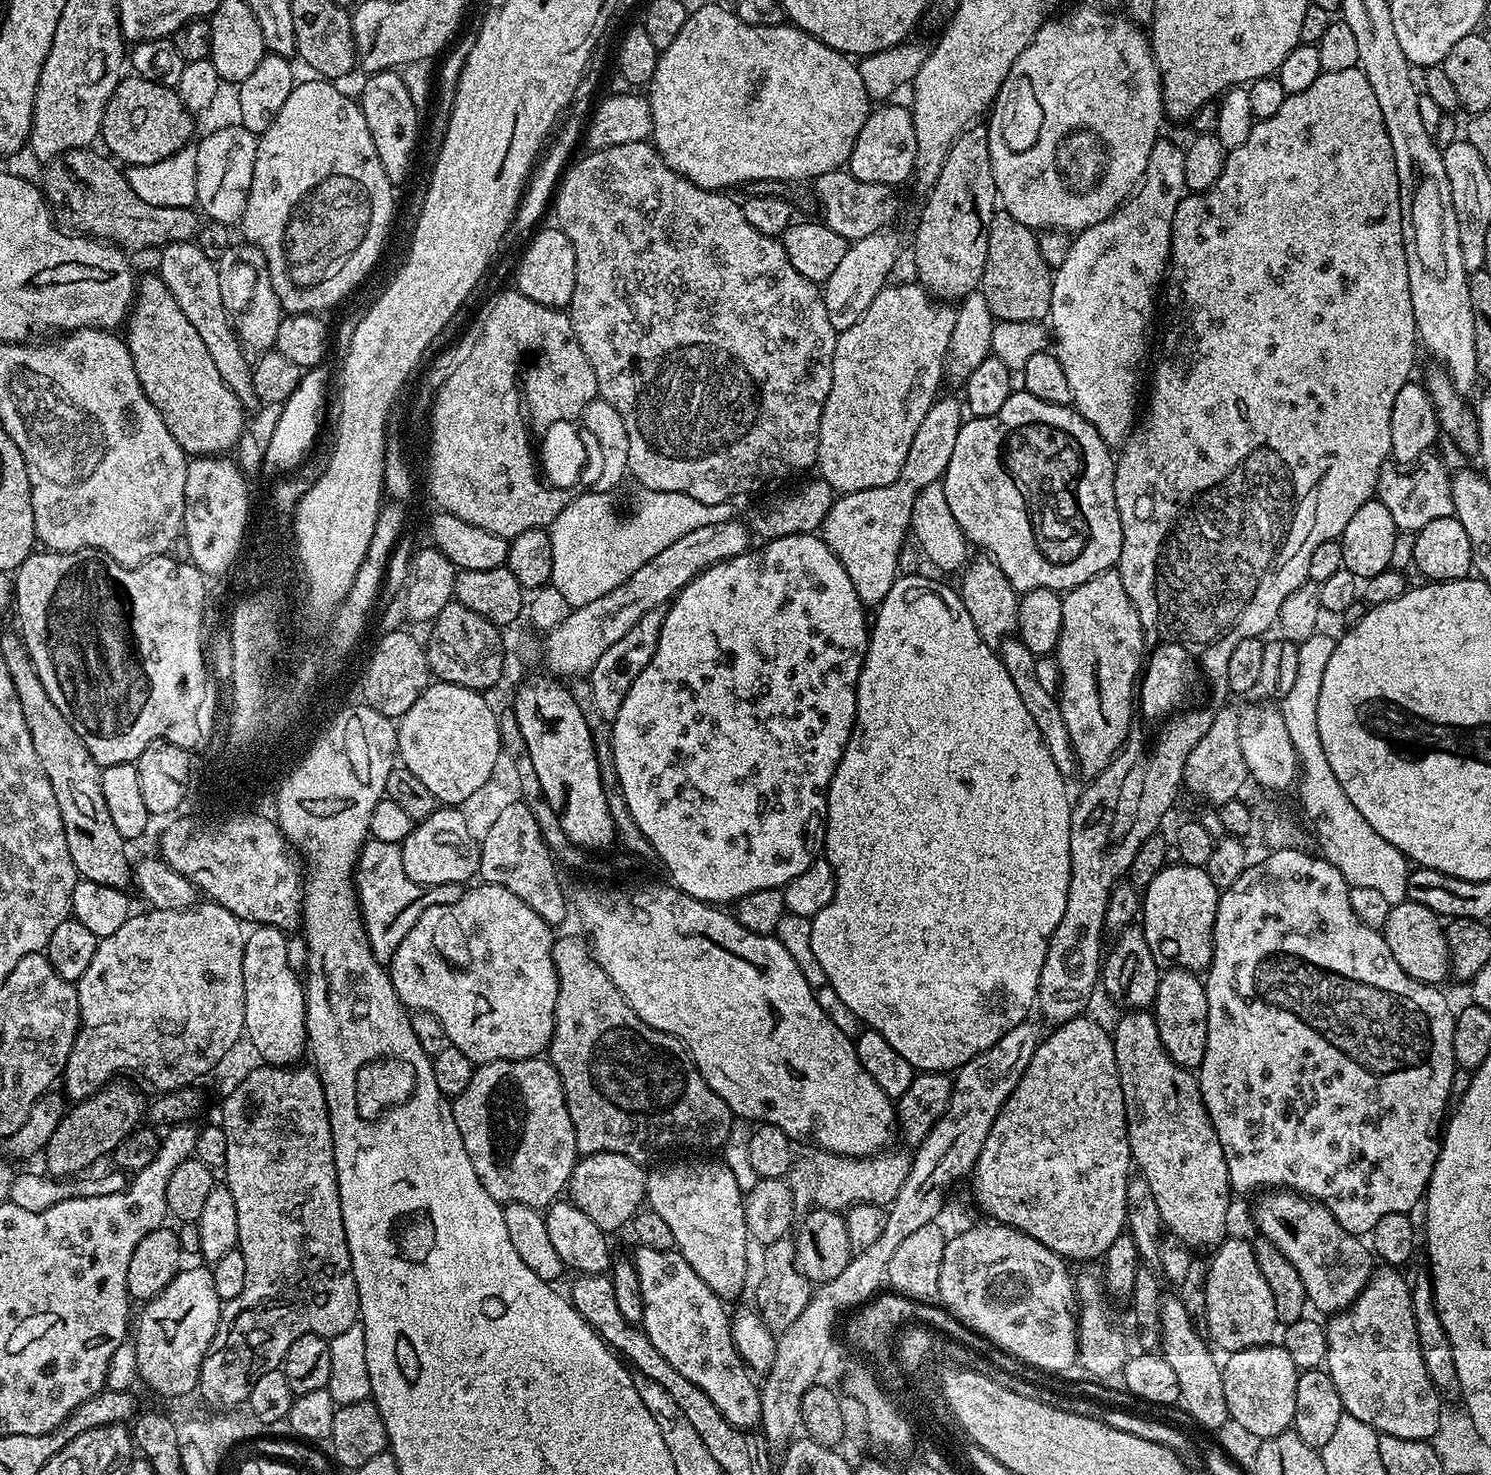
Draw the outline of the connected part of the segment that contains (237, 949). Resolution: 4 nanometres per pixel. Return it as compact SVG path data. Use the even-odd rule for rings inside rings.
M200 902L190 908L152 908L147 910L148 912L140 912L137 914L129 915L126 922L122 922L122 926L118 926L118 930L114 930L114 934L109 936L99 937L96 949L94 950L94 958L90 961L90 966L86 966L86 974L82 974L79 980L75 981L76 993L78 994L78 1006L80 1007L80 1029L78 1034L74 1038L74 1046L70 1050L70 1058L66 1062L64 1067L64 1074L62 1077L62 1088L66 1093L67 1099L72 1102L79 1102L85 1100L88 1096L98 1091L98 1089L104 1087L105 1084L111 1084L117 1079L116 1076L119 1072L137 1072L142 1079L148 1084L153 1084L157 1088L157 1093L166 1093L174 1091L178 1088L186 1088L195 1085L196 1079L199 1076L204 1076L215 1069L216 1063L222 1058L222 1054L225 1054L226 1050L233 1046L234 1042L239 1040L240 1036L244 1035L244 983L242 982L242 954L244 953L244 938L246 935L245 929L242 927L242 922L234 914L230 914L230 910L226 910L226 906L217 904L215 902Z

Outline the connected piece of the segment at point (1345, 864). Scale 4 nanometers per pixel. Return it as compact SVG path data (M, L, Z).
M1316 631L1306 641L1299 643L1298 677L1290 686L1286 698L1278 702L1282 722L1286 722L1286 730L1290 733L1290 742L1294 742L1294 754L1298 754L1300 775L1300 804L1304 807L1303 819L1312 823L1311 835L1317 844L1319 855L1323 856L1342 878L1346 878L1349 886L1366 886L1377 894L1382 894L1386 902L1400 904L1408 899L1406 882L1410 871L1410 861L1403 856L1346 798L1346 790L1334 775L1330 762L1326 762L1326 750L1322 750L1322 737L1318 735L1318 697L1322 690L1323 675L1326 674L1327 663L1334 652L1337 639L1323 632Z

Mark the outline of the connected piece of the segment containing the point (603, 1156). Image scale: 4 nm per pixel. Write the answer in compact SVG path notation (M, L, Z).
M599 1152L589 1156L581 1155L576 1161L572 1176L568 1180L566 1189L572 1204L582 1210L582 1214L588 1215L604 1232L615 1234L620 1227L627 1225L637 1212L641 1211L648 1194L648 1178L645 1169L640 1169L637 1161L631 1160L629 1156L614 1154L613 1152Z

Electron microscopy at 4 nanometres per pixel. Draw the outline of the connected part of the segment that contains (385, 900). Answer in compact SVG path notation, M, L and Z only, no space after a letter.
M369 839L356 861L354 873L356 894L360 901L360 914L364 918L364 928L368 932L368 943L372 946L374 958L385 966L391 965L402 938L410 934L414 922L422 918L430 906L446 906L458 902L466 888L463 884L443 884L426 886L410 882L406 869L402 866L400 845Z

